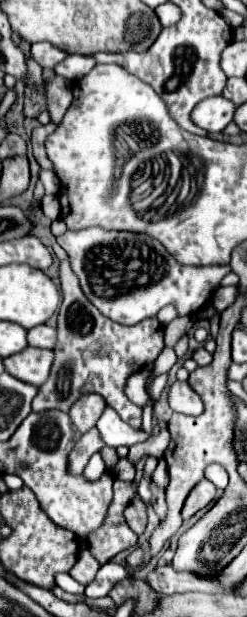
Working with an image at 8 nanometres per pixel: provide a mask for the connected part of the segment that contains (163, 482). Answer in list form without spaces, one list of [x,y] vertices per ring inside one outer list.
[[[159,459],[159,465],[157,469],[153,471],[153,483],[159,491],[165,491],[167,483],[169,483],[169,473],[167,473],[167,463],[163,459]]]

